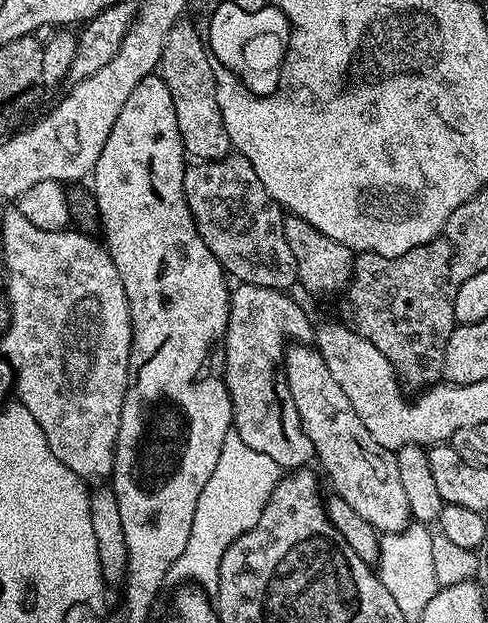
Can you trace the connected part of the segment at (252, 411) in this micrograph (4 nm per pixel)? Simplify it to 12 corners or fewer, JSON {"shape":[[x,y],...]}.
{"shape":[[238,283],[223,341],[233,428],[283,470],[314,459],[282,372],[309,316]]}

